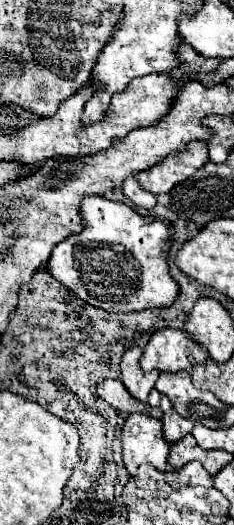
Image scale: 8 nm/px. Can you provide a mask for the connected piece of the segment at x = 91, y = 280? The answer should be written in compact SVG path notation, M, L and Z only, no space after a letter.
M84 197L82 201L82 219L84 231L80 235L72 235L54 247L48 271L56 281L64 283L70 291L74 291L84 303L104 309L108 313L128 313L142 309L168 307L178 297L178 283L172 279L168 271L168 251L174 239L174 229L166 219L156 219L148 215L138 215L132 207L112 201L106 197Z

